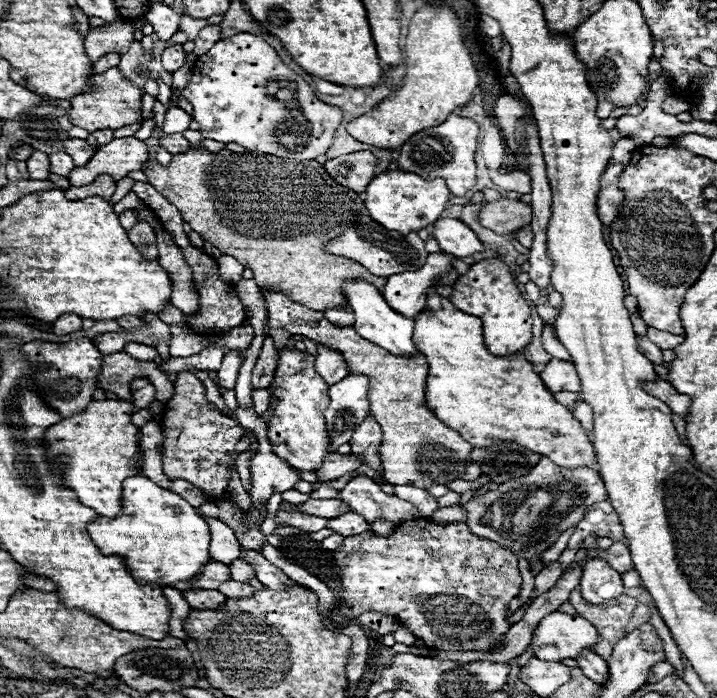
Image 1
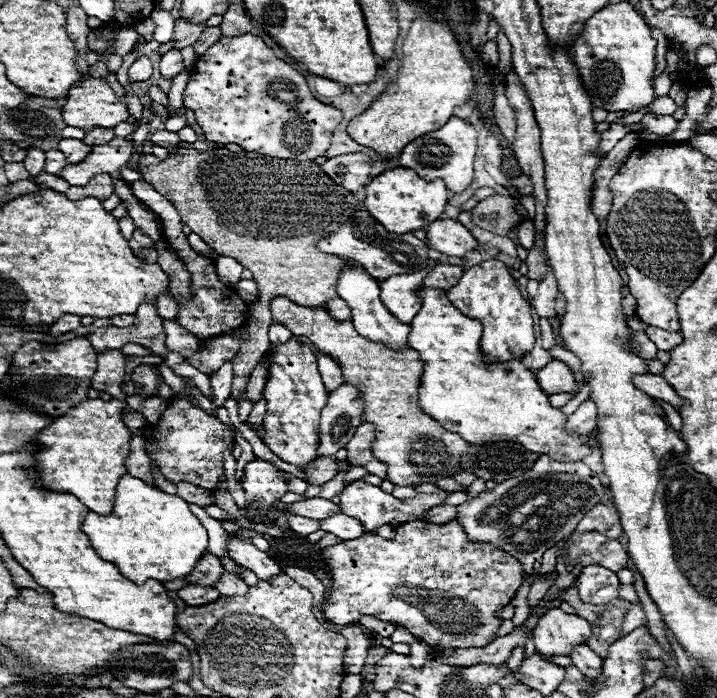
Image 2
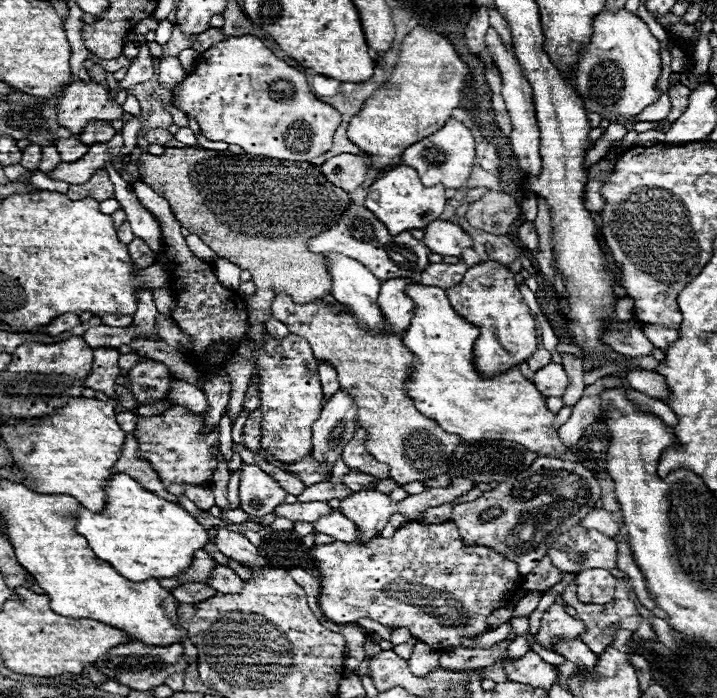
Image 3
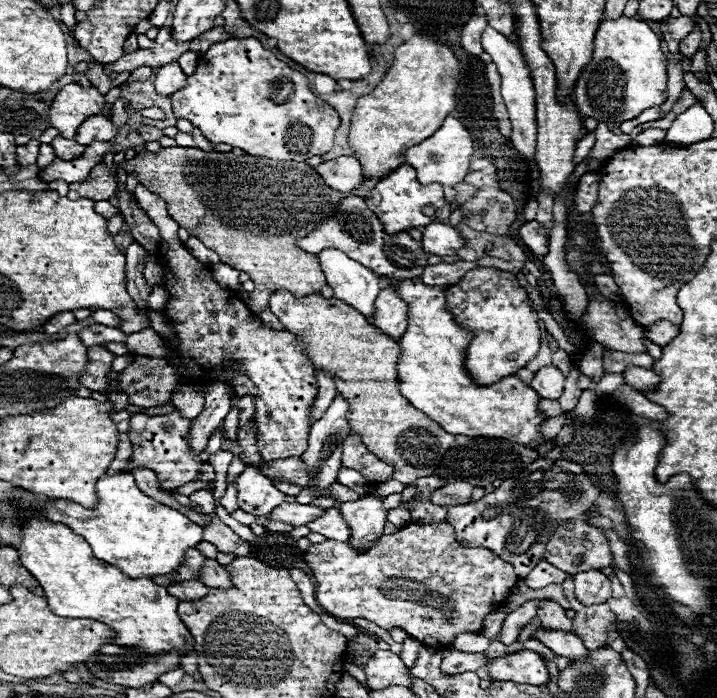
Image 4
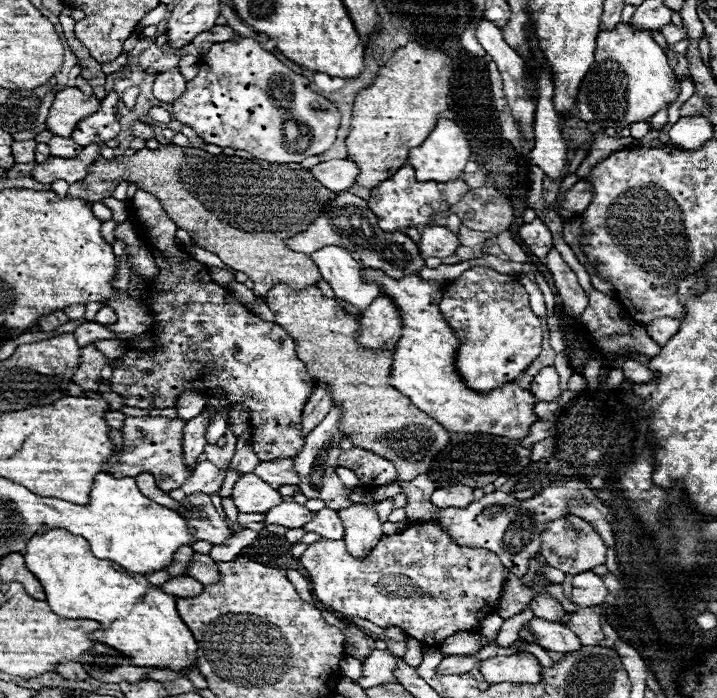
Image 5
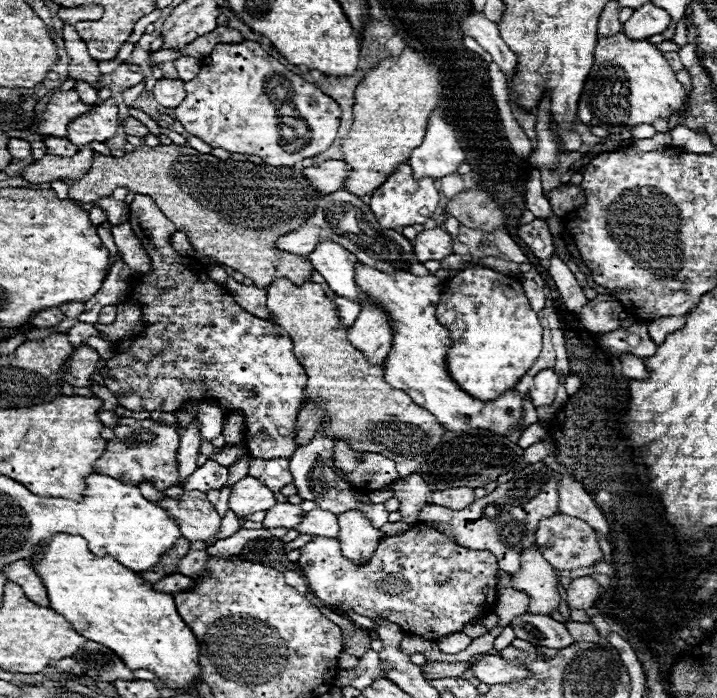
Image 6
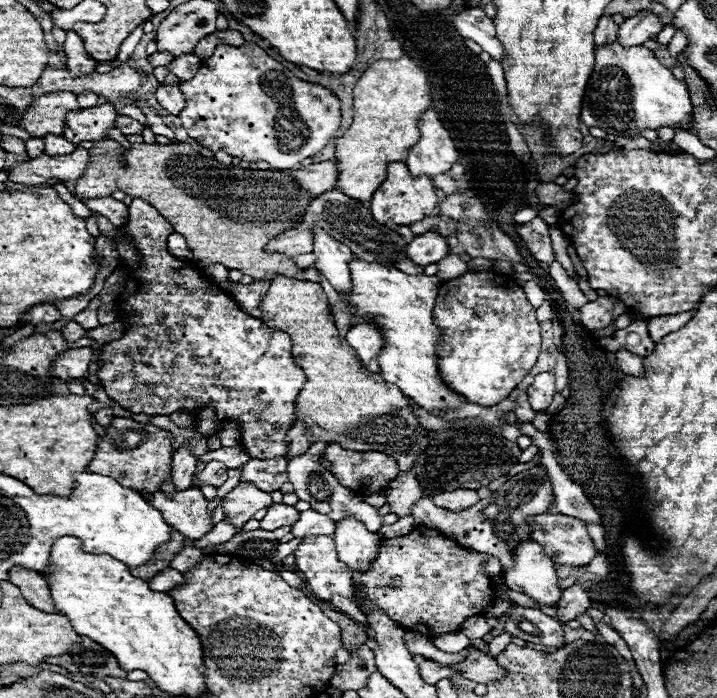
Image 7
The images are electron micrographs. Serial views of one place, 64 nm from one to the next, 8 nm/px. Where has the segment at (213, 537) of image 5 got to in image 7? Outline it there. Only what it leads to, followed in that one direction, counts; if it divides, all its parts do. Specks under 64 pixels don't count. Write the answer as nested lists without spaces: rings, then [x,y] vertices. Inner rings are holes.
[[[188,488],[184,492],[174,492],[174,494],[166,494],[166,492],[159,490],[153,493],[152,506],[164,514],[166,523],[172,524],[175,530],[190,540],[198,540],[198,538],[206,536],[214,526],[212,512],[208,510],[208,500],[204,498],[204,494],[198,488]]]

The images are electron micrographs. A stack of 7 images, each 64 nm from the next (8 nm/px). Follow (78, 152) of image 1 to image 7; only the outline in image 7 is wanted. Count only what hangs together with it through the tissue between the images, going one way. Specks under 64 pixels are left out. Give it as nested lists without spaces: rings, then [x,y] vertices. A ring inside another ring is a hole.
[[[44,136],[46,142],[46,154],[48,156],[64,156],[64,154],[72,154],[76,150],[74,144],[68,144],[68,140],[64,140],[64,136]]]

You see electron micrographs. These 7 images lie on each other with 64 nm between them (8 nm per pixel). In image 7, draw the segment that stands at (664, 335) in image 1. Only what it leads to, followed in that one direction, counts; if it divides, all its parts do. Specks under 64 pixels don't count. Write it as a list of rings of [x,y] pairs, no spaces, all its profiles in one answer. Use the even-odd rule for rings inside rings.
[[[697,307],[688,312],[672,314],[672,316],[656,316],[648,320],[648,332],[654,342],[660,342],[666,334],[676,332],[680,326],[684,326],[694,315]]]

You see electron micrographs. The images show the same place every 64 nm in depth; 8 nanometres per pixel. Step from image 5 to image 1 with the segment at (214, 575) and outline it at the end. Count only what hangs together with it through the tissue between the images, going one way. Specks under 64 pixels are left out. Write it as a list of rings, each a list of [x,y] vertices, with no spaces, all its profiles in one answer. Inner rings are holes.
[[[228,580],[228,582],[220,584],[218,590],[228,598],[252,598],[254,596],[254,588],[250,584],[242,584],[236,580]]]

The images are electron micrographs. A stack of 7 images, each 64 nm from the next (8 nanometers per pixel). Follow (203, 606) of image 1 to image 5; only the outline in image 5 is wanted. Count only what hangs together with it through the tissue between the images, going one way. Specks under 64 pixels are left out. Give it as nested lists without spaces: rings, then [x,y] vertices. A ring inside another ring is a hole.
[[[180,576],[180,578],[172,578],[168,584],[162,586],[162,590],[166,594],[178,596],[178,598],[192,598],[204,592],[204,584],[200,584],[198,580],[192,580],[190,576]]]

